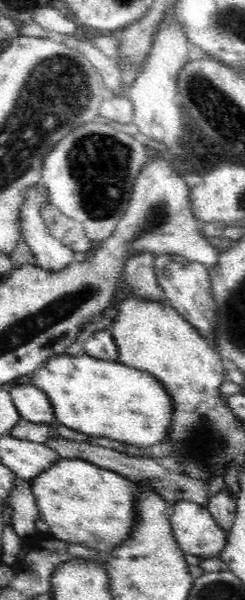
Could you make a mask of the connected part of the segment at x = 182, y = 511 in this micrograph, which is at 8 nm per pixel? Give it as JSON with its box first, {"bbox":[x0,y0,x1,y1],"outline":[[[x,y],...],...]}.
{"bbox":[169,501,227,558],"outline":[[[181,501],[170,507],[169,515],[174,538],[185,554],[219,558],[226,546],[227,534],[207,506]]]}

